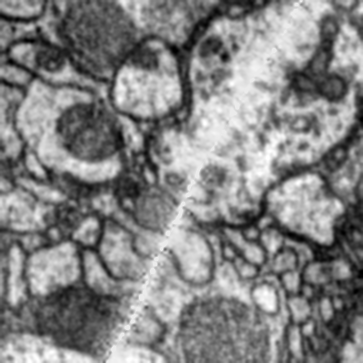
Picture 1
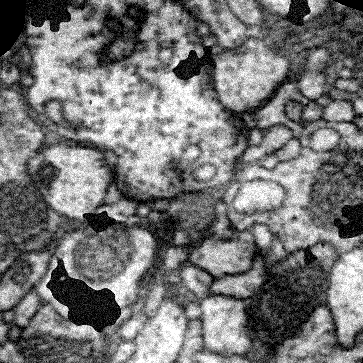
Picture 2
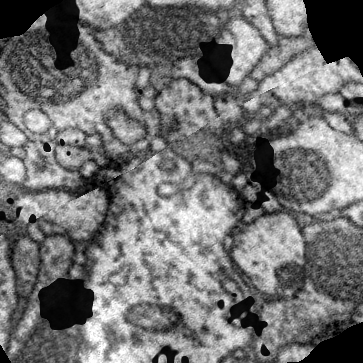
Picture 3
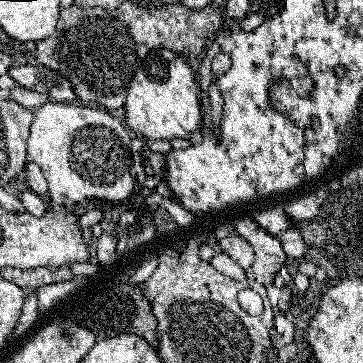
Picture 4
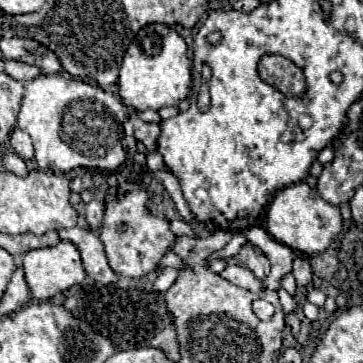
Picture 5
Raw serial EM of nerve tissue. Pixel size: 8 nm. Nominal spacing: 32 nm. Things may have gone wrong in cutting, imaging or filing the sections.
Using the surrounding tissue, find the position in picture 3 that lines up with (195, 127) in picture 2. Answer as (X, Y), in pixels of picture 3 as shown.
(145, 206)

